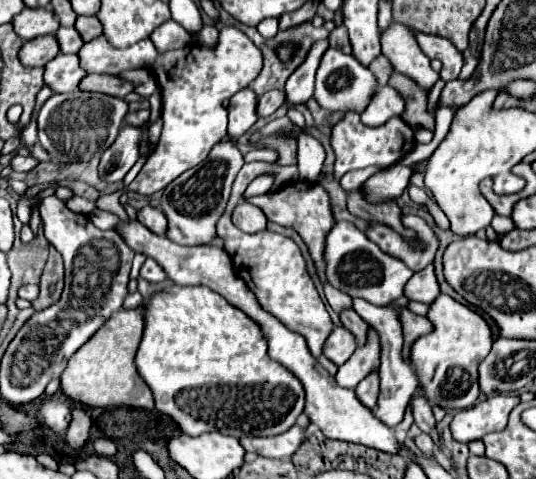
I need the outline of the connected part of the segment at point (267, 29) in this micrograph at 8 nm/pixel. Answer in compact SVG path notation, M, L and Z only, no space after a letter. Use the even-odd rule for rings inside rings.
M273 17L263 19L263 21L257 25L257 31L259 31L261 37L265 37L265 39L273 39L273 37L277 35L277 31L279 31L279 21L273 19Z

